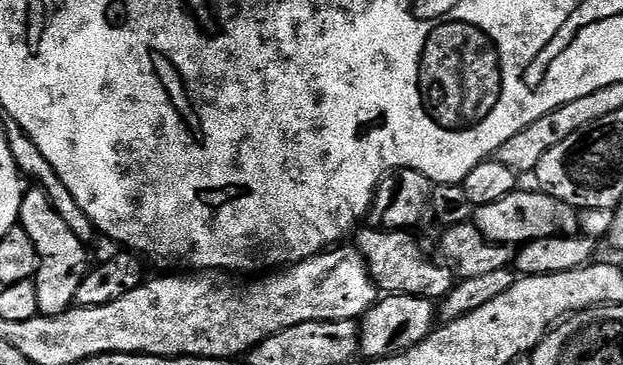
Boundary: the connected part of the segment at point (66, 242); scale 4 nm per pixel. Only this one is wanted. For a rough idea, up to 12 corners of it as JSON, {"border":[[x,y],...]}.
{"border":[[38,187],[19,225],[37,247],[40,314],[72,308],[88,246]]}

